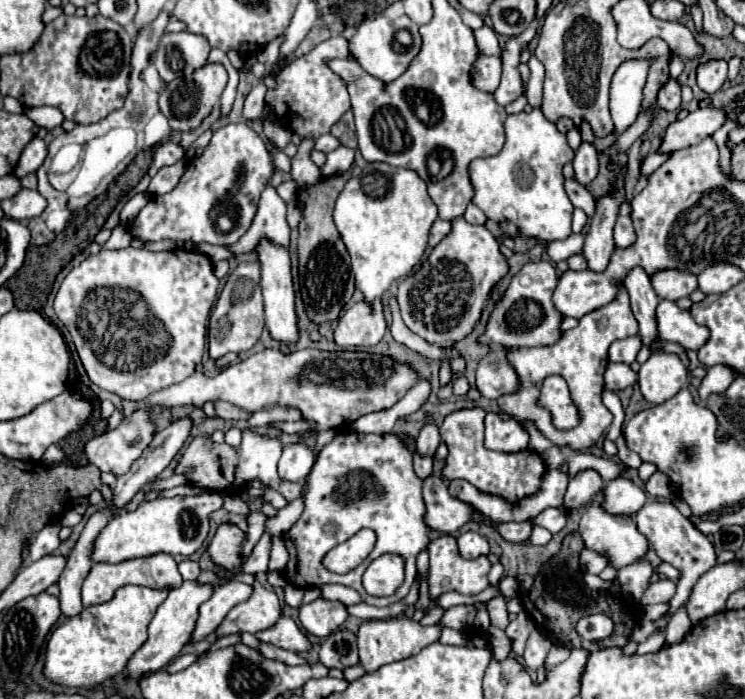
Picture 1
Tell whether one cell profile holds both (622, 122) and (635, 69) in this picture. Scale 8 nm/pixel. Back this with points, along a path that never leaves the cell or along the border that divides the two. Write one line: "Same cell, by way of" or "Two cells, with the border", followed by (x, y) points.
Same cell, by way of (626, 96)

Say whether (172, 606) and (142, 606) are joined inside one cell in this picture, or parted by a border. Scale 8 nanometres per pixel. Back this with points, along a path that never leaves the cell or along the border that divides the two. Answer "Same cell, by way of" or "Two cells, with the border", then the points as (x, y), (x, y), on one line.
Two cells, with the border (126, 672), (127, 663), (130, 663), (131, 657), (147, 642), (149, 623), (153, 620), (157, 609), (167, 598), (170, 588)

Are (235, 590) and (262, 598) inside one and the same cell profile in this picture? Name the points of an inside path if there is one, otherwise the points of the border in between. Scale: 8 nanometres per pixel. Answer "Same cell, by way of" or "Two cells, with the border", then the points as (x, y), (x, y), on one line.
Two cells, with the border (215, 632), (216, 628), (227, 616), (227, 613), (235, 605), (244, 603), (251, 597), (254, 591), (253, 585)

